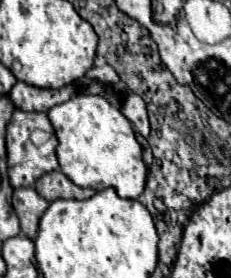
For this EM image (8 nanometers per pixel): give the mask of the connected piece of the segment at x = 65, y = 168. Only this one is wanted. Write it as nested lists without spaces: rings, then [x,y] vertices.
[[[80,93],[70,101],[52,107],[48,117],[58,137],[56,157],[60,169],[72,183],[96,191],[114,187],[122,199],[136,199],[144,191],[148,167],[142,161],[142,147],[136,141],[134,127],[104,95]]]

